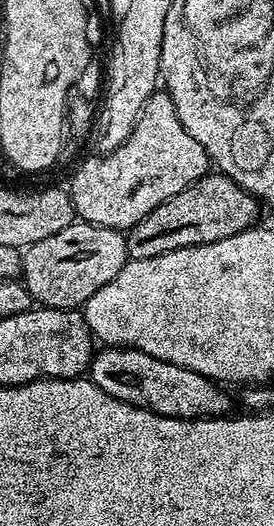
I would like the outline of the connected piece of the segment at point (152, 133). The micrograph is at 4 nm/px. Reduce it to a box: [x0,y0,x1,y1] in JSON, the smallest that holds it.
[69,90,209,230]

